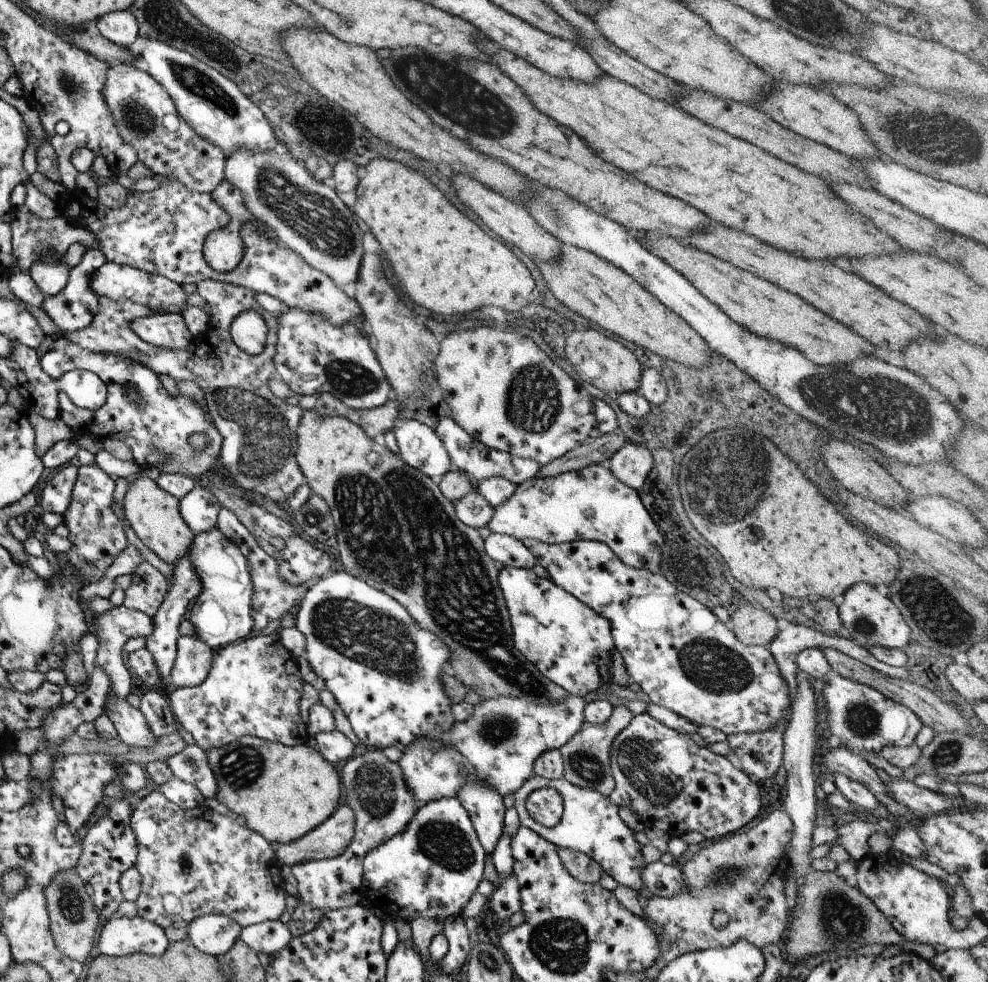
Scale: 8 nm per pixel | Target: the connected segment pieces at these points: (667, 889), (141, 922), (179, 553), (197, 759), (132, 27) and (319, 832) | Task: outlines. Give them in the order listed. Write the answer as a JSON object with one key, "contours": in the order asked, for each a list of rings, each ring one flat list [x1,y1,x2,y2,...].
{"contours":[[[661,861,646,863,640,875,645,888,655,897,672,897,684,887,679,866,665,865]],[[137,914,133,918,111,916,96,942,100,954,111,958,133,953,159,956,168,944,164,929]],[[143,474,135,477,134,481,127,485,122,501,122,511,126,522,137,538,153,554,167,564,174,564,187,554,194,534,179,514,177,497,172,497,168,492,159,488,155,481]],[[187,745,164,761,176,779,195,786,204,799,216,798,217,785,202,748]],[[127,9,111,11,97,17,92,23,94,31,119,46,133,49,137,38,137,22]],[[347,803,336,809,321,824,301,838,288,843,271,844,280,865,330,859,339,856,350,843,354,833,354,814]]]}

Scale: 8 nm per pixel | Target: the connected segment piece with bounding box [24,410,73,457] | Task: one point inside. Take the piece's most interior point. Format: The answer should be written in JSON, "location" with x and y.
{"location":[46,431]}

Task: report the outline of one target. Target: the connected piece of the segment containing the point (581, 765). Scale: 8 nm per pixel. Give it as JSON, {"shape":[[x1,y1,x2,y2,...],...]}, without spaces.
{"shape":[[619,704,613,707,612,713,604,723,590,725,584,721,580,729,563,746,558,748,563,765,562,778,573,786,596,790,599,794,607,797,614,787,609,764,610,744,615,735,629,724,632,716,633,713,629,709,623,704]]}

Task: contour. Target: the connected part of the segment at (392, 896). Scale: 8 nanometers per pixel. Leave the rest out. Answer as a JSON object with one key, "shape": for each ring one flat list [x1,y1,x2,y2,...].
{"shape":[[441,797,415,810,407,826,389,840,370,850,362,860,362,876,381,900,381,911,409,922,415,917,444,921,461,916,464,904,472,897,483,879,483,860,486,852,479,844,469,815,455,797]]}

